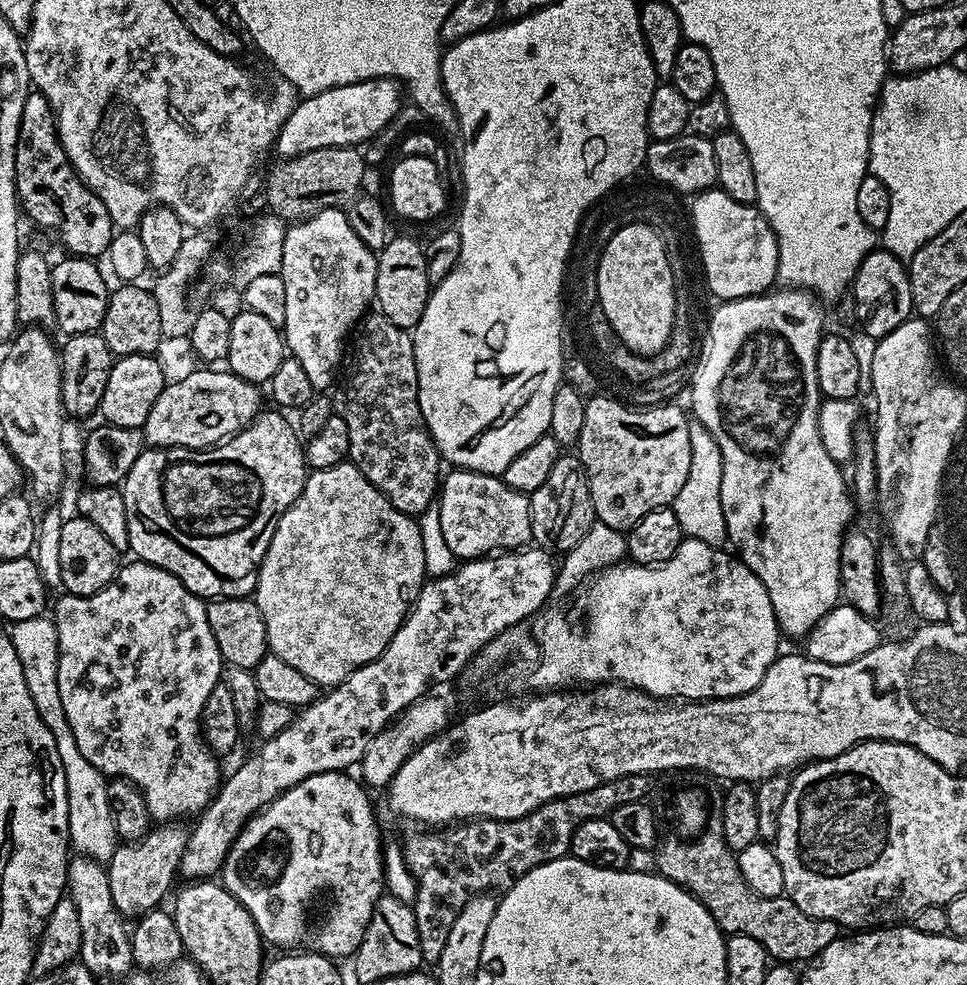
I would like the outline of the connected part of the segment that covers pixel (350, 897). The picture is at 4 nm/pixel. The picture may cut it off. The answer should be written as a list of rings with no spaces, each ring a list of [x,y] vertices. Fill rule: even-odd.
[[[347,771],[314,774],[271,800],[261,812],[248,819],[218,873],[225,890],[234,894],[234,898],[250,910],[250,918],[254,918],[258,926],[260,939],[269,945],[277,944],[280,950],[297,947],[295,944],[304,936],[304,919],[308,916],[312,899],[329,892],[332,895],[332,909],[328,912],[328,921],[320,928],[319,951],[329,958],[352,958],[385,891],[385,849],[380,848],[376,812],[372,809],[372,800],[367,796],[369,793],[365,785],[355,775],[348,775],[352,774]]]

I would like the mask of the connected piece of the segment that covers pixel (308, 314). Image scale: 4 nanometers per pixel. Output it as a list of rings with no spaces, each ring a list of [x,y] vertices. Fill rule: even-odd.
[[[339,207],[323,209],[285,227],[282,266],[278,273],[282,282],[286,282],[286,322],[282,329],[284,343],[290,356],[297,360],[302,370],[306,370],[313,390],[328,390],[333,387],[334,377],[346,351],[346,341],[375,301],[376,257],[377,253],[367,248],[358,234],[354,234],[347,211]]]

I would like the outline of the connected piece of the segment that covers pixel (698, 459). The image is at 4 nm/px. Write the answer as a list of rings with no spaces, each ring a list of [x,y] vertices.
[[[692,422],[689,423],[688,429],[692,447],[690,474],[682,490],[678,490],[678,494],[672,499],[670,506],[678,518],[678,526],[682,526],[685,537],[720,546],[728,540],[726,518],[722,514],[722,498],[720,497],[724,459],[720,457],[718,442],[714,442],[712,435],[703,426]]]

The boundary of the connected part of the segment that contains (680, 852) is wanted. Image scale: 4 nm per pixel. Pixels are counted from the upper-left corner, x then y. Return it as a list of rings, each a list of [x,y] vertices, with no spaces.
[[[680,788],[672,800],[672,821],[658,840],[656,872],[685,888],[698,898],[718,922],[720,931],[733,936],[749,936],[762,942],[769,957],[776,962],[811,962],[819,952],[832,946],[842,929],[834,920],[814,918],[789,900],[787,896],[766,898],[754,894],[738,870],[736,853],[724,845],[722,834],[721,789]]]

